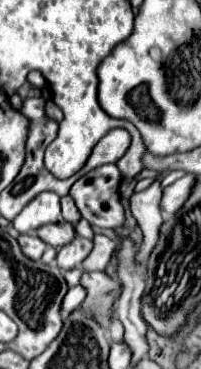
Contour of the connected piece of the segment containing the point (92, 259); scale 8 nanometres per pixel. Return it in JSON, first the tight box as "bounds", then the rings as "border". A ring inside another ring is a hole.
{"bounds":[81,235,115,271],"border":[[[95,235],[95,239],[93,239],[93,251],[81,263],[83,271],[99,271],[99,269],[103,271],[109,265],[109,261],[111,261],[113,249],[115,249],[115,245],[113,245],[111,239],[107,239],[105,235]]]}

